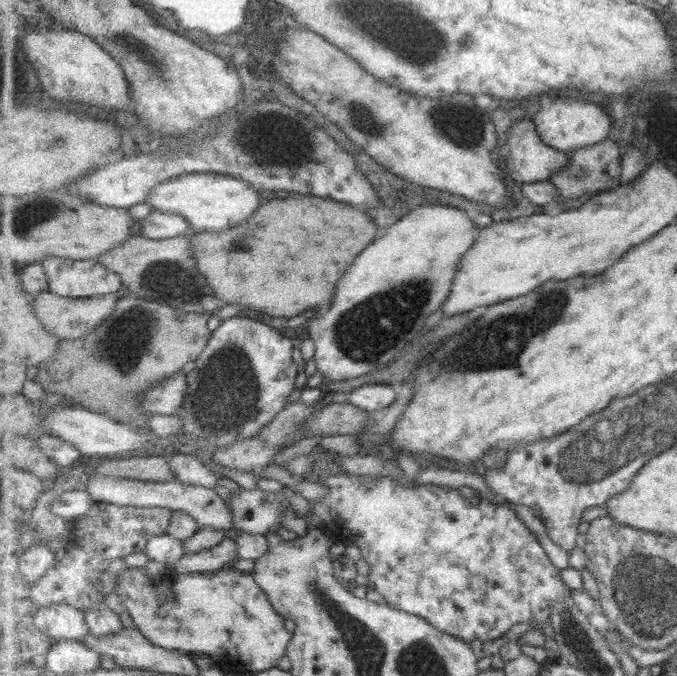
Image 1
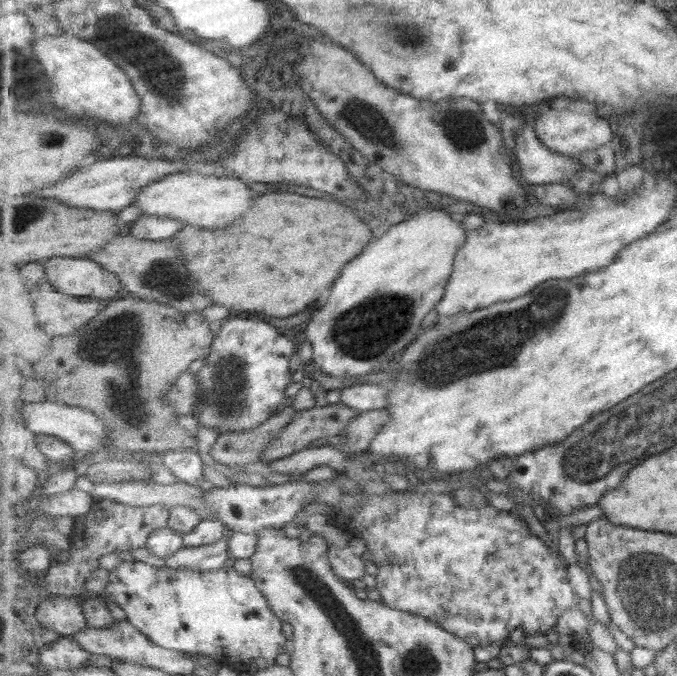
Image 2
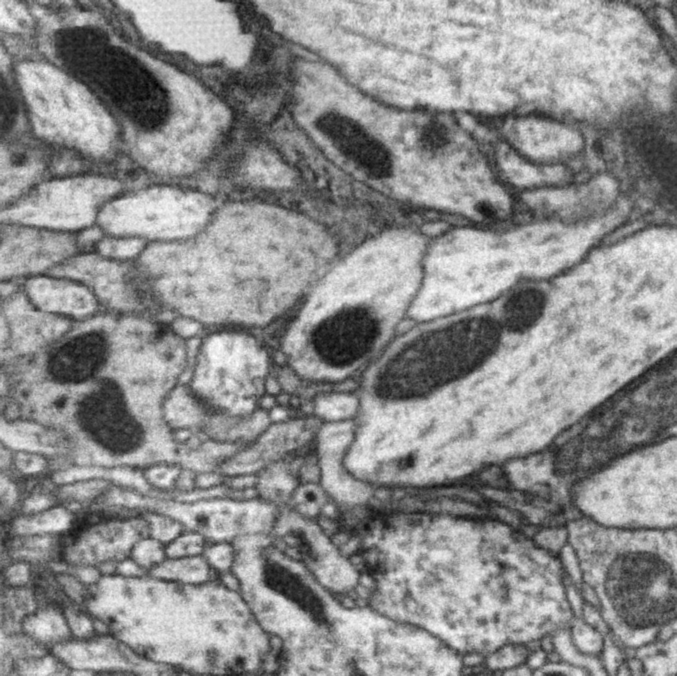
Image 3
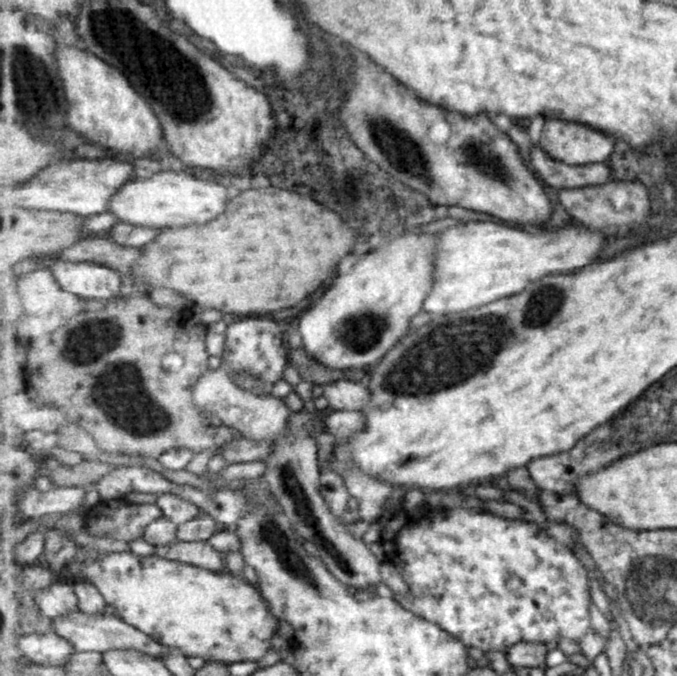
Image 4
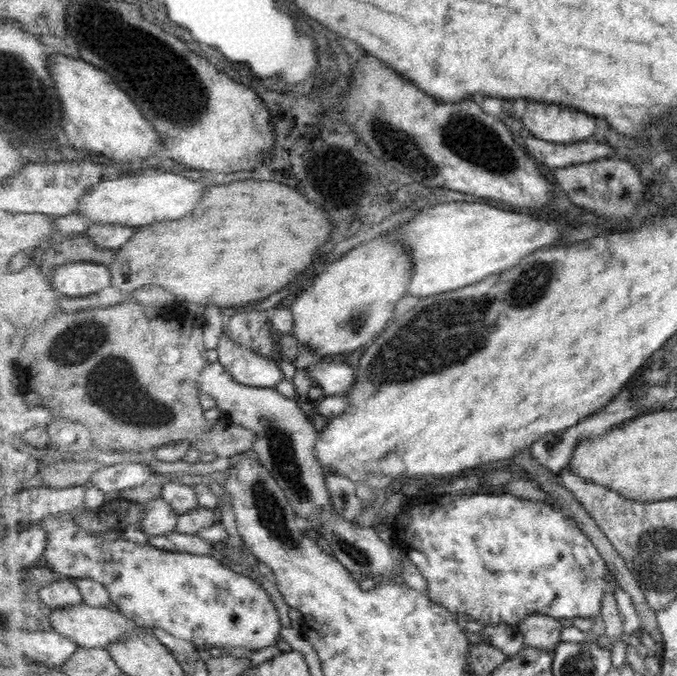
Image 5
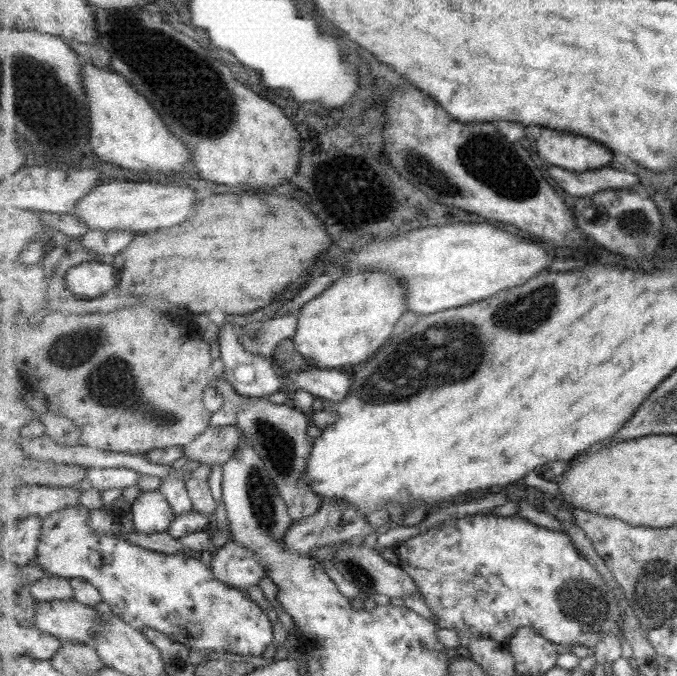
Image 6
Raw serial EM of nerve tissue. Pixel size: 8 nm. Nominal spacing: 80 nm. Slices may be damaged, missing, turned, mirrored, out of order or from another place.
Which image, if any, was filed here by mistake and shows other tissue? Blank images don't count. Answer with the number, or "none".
none

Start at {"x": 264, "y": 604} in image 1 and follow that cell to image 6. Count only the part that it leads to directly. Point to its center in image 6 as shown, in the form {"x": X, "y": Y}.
{"x": 174, "y": 593}

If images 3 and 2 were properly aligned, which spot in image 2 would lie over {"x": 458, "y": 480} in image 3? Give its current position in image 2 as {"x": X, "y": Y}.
{"x": 475, "y": 475}

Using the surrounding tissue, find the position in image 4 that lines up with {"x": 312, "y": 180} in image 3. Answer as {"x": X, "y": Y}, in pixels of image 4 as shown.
{"x": 340, "y": 170}

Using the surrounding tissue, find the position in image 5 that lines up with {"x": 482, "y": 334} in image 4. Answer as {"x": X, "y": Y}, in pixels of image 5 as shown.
{"x": 476, "y": 314}

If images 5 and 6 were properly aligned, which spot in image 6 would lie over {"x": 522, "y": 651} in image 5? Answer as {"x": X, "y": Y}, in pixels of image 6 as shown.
{"x": 512, "y": 673}

